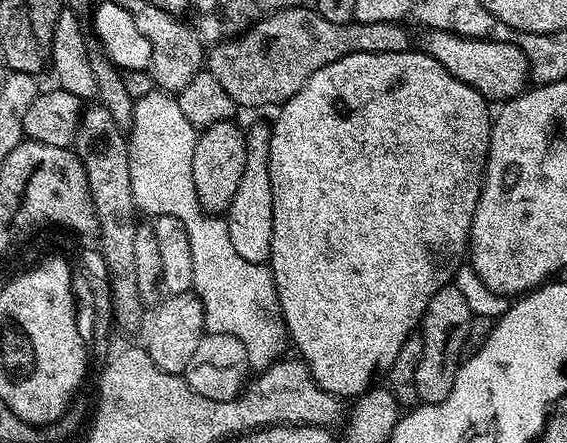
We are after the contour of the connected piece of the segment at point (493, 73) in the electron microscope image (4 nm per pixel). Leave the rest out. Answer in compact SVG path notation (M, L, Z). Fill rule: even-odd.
M424 29L421 32L419 52L438 59L442 67L454 79L474 87L489 103L503 103L525 92L530 81L526 55L512 39L493 39L490 37L463 37L450 31ZM525 84L525 85L524 85Z

